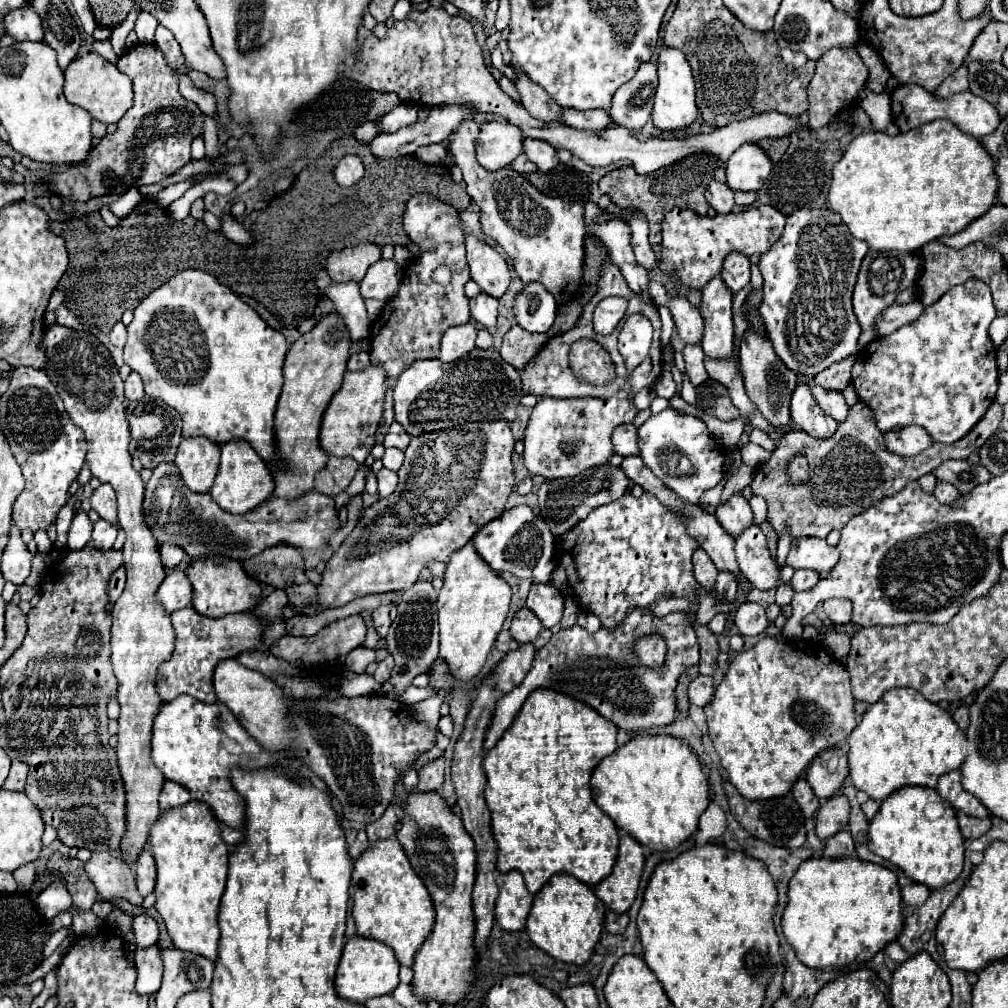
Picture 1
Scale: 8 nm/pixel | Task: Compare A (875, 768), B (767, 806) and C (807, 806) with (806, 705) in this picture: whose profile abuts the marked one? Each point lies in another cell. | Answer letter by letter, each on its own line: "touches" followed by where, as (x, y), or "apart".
A: touches (851, 732)
B: touches (753, 799)
C: touches (794, 782)

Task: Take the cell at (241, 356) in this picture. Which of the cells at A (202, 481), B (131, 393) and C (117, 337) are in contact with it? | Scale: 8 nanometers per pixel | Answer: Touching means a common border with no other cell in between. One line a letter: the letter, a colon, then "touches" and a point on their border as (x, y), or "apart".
A: touches (202, 436)
B: touches (141, 379)
C: touches (126, 337)

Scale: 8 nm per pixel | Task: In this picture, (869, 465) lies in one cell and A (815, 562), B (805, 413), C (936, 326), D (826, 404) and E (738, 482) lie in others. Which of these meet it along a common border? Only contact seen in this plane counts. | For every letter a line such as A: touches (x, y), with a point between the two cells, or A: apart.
A: touches (809, 535)
B: touches (813, 436)
C: touches (968, 431)
D: touches (846, 417)
E: touches (752, 477)

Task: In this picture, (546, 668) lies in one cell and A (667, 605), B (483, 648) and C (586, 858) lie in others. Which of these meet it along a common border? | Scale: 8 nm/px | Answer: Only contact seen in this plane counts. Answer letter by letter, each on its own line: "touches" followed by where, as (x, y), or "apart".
A: touches (666, 615)
B: apart
C: touches (564, 694)

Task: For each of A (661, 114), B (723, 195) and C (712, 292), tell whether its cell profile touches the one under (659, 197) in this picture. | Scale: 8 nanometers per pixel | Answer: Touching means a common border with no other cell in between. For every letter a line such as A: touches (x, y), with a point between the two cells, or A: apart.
A: apart
B: touches (704, 194)
C: apart

